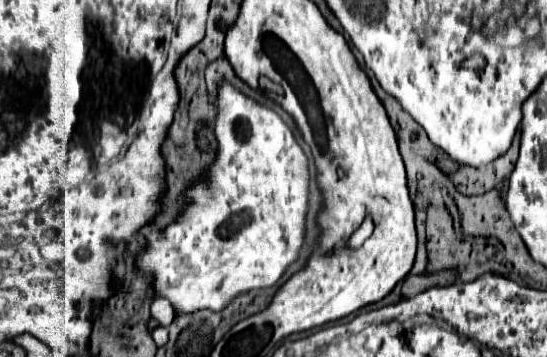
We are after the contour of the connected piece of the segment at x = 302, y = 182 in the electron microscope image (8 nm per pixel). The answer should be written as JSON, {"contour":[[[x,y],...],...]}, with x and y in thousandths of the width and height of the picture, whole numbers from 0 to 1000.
{"contour":[[[413,221],[399,232],[391,300],[399,423],[388,468],[336,518],[336,580],[329,602],[303,641],[278,647],[267,664],[267,697],[249,714],[249,748],[274,782],[271,810],[278,832],[307,838],[318,871],[333,882],[351,882],[369,866],[410,871],[435,826],[505,798],[523,754],[548,720],[559,681],[567,479],[563,440],[537,373],[530,373],[530,356],[505,311],[446,266]]]}

